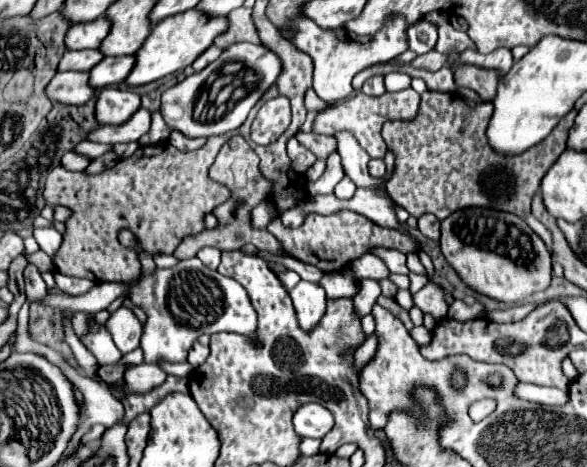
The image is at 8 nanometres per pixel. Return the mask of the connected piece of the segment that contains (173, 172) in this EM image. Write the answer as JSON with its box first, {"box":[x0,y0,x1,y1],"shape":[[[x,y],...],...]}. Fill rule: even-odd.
{"box":[45,133,231,283],"shape":[[[231,133],[209,137],[203,147],[185,153],[177,151],[171,143],[139,147],[131,157],[119,159],[115,167],[95,175],[89,175],[85,171],[67,171],[61,165],[53,167],[45,183],[45,201],[51,205],[67,205],[73,211],[71,219],[67,221],[63,243],[53,257],[53,265],[57,267],[57,271],[71,277],[91,279],[95,283],[129,283],[137,279],[137,275],[141,275],[139,249],[149,253],[151,257],[159,253],[173,253],[185,235],[199,233],[203,229],[203,215],[211,213],[217,205],[229,199],[229,189],[209,177],[209,167],[213,165],[215,153],[219,151],[219,145],[227,143],[229,137]],[[121,229],[129,229],[135,235],[137,247],[125,247],[119,243]]]}

